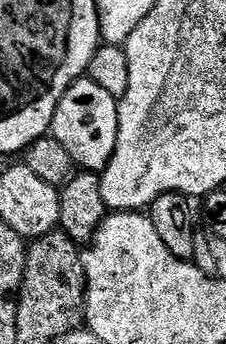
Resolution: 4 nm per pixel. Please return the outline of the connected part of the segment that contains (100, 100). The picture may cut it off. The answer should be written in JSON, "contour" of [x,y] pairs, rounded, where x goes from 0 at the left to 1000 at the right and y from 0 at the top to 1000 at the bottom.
{"contour":[[[363,221],[327,238],[323,253],[261,291],[261,314],[243,314],[230,398],[296,430],[296,442],[323,456],[327,474],[363,497],[442,500],[491,465],[509,442],[509,407],[527,395],[527,326],[522,288],[438,256],[389,221]]]}

